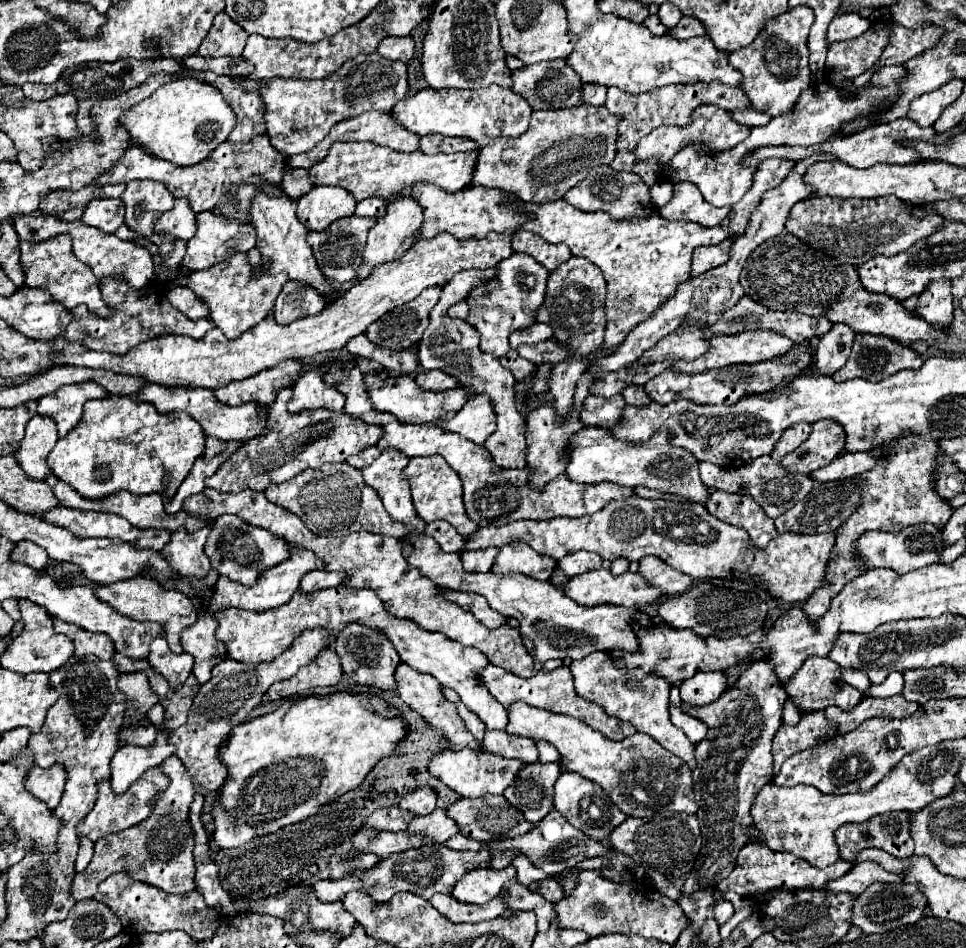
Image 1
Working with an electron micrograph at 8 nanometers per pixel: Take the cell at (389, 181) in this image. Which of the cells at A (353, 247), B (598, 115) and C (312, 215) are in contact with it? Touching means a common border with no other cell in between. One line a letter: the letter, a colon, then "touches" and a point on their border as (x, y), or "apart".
A: apart
B: touches (474, 166)
C: touches (339, 187)

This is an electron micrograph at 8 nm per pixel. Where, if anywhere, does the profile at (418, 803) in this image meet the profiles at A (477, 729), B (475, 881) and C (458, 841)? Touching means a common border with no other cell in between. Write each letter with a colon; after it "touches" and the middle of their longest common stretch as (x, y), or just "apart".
A: apart
B: apart
C: apart

